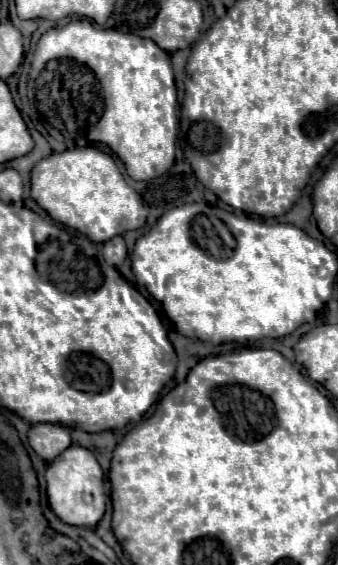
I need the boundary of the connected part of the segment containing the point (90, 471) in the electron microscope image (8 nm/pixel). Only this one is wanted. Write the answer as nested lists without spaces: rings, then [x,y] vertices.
[[[78,445],[68,447],[60,453],[46,469],[46,485],[48,485],[48,501],[52,511],[68,525],[78,527],[96,527],[106,511],[108,495],[104,491],[104,473],[96,461],[96,457]]]

